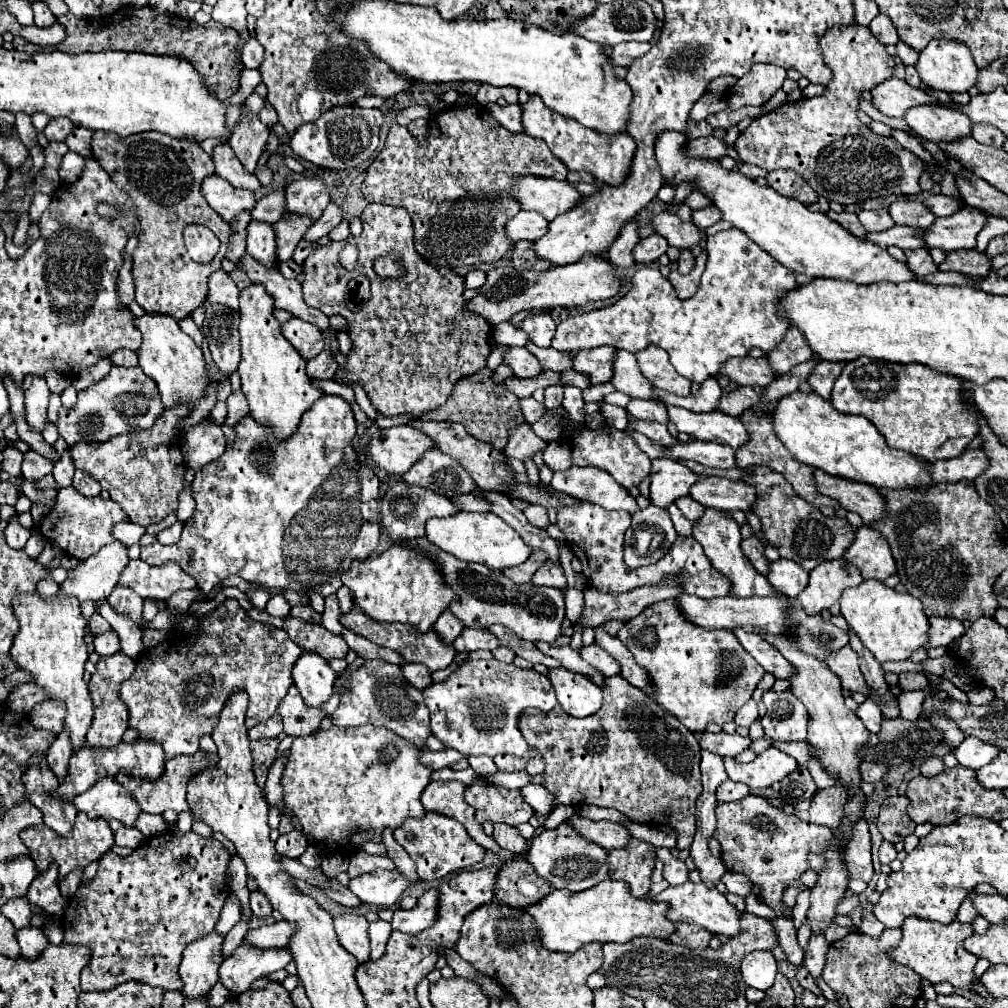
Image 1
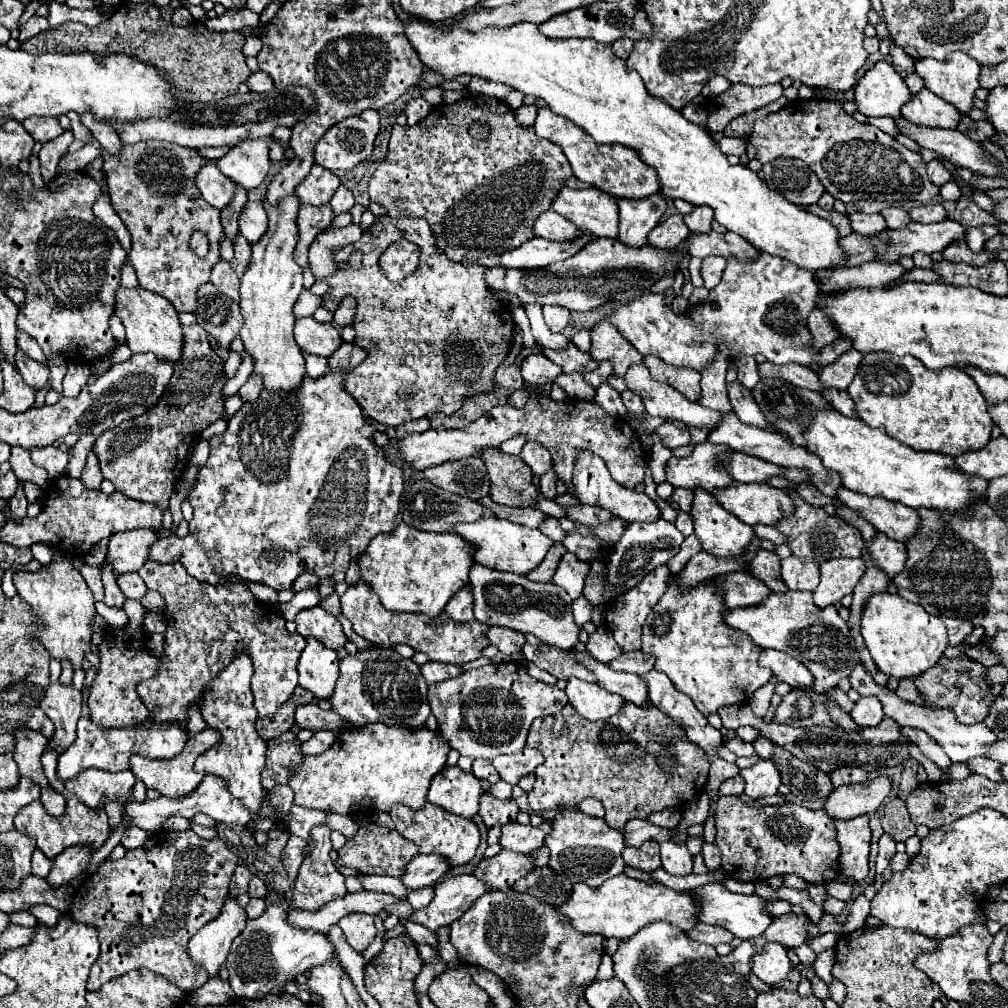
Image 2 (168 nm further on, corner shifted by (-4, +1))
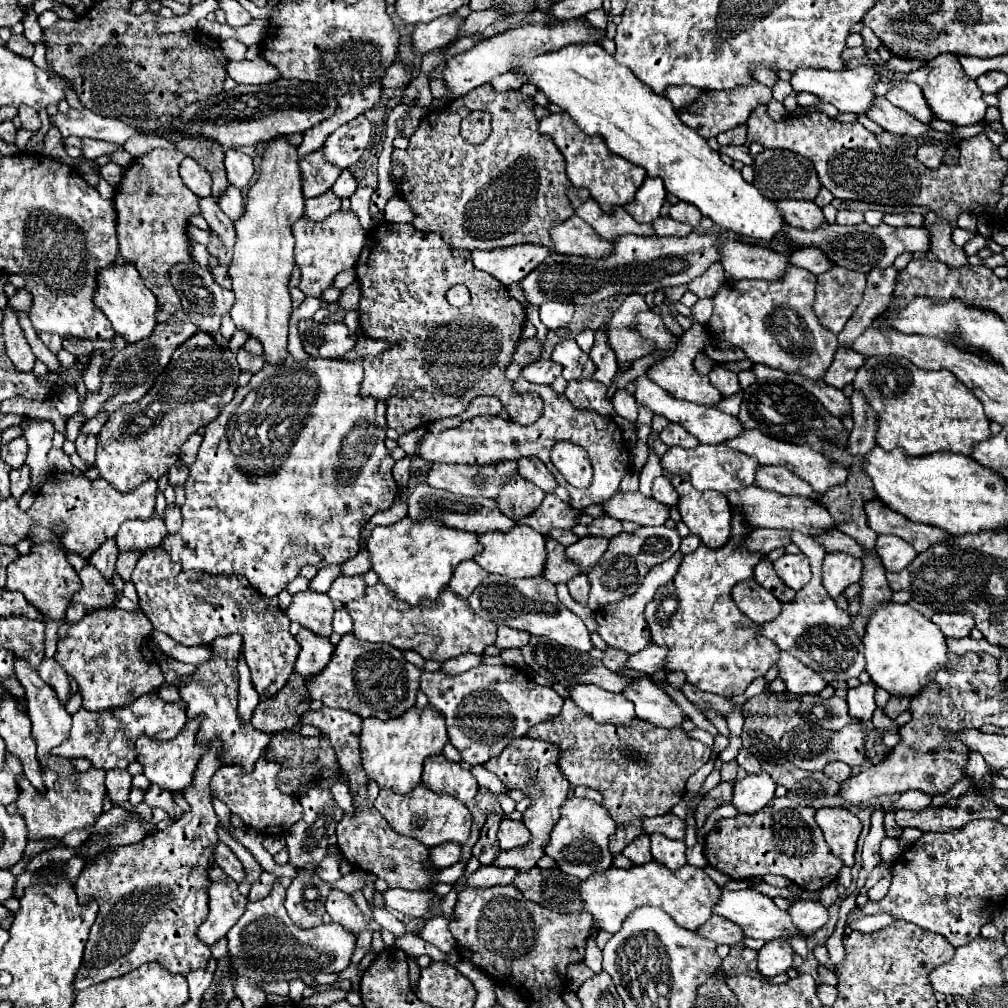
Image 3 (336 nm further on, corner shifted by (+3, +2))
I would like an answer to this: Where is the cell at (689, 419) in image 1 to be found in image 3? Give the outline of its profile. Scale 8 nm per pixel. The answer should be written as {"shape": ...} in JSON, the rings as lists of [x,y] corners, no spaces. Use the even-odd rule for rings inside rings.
{"shape":[[[744,428],[744,432],[740,432],[740,436],[732,438],[732,440],[726,440],[724,442],[728,448],[732,450],[738,450],[738,452],[744,452],[748,456],[754,456],[758,460],[758,464],[782,464],[786,468],[790,468],[798,478],[806,480],[814,492],[818,494],[824,494],[828,488],[832,486],[838,486],[838,484],[844,484],[846,476],[848,476],[848,470],[842,468],[842,466],[836,466],[832,464],[830,460],[826,460],[820,452],[808,448],[808,446],[796,446],[796,444],[788,444],[788,442],[780,442],[772,436],[766,436],[762,434],[760,430],[750,430],[750,428]]]}

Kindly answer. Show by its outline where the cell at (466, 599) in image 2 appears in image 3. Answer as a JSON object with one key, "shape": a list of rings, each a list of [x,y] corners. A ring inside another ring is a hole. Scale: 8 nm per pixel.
{"shape":[[[466,560],[456,568],[456,574],[452,576],[448,588],[462,596],[464,600],[468,600],[468,596],[474,592],[474,588],[488,576],[488,572],[484,572],[484,568],[480,568],[474,560]]]}

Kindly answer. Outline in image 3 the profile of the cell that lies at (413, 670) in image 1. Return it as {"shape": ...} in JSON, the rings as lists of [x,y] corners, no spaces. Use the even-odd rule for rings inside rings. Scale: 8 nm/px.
{"shape":[[[464,654],[464,656],[458,656],[458,658],[452,658],[452,660],[446,660],[444,664],[442,664],[442,672],[444,674],[448,674],[448,676],[452,676],[452,674],[462,674],[462,672],[466,672],[466,670],[470,670],[470,668],[474,668],[474,666],[478,666],[480,664],[480,656],[472,656],[472,654]]]}

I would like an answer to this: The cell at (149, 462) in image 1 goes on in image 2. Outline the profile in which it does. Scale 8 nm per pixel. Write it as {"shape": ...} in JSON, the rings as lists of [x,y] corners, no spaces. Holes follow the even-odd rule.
{"shape":[[[201,325],[183,327],[183,355],[175,363],[175,373],[159,401],[147,413],[127,419],[123,425],[107,429],[107,433],[97,437],[93,451],[101,461],[105,479],[109,479],[119,493],[165,509],[177,479],[185,471],[191,439],[197,439],[211,423],[225,419],[225,383],[223,361],[211,349],[205,329],[201,329]]]}

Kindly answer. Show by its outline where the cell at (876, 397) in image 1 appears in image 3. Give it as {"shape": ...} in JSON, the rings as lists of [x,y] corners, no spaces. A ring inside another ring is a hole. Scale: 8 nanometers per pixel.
{"shape":[[[872,356],[866,358],[866,362],[858,368],[852,386],[856,392],[862,392],[870,408],[876,410],[876,444],[884,450],[894,450],[896,446],[902,446],[904,452],[910,456],[924,456],[932,452],[956,452],[970,456],[978,442],[990,438],[990,422],[982,410],[980,400],[948,370],[928,372],[916,368],[910,360],[904,360],[900,356]]]}

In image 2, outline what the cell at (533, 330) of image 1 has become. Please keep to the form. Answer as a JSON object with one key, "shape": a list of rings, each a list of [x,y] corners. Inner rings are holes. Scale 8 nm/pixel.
{"shape":[[[545,305],[543,307],[543,313],[545,313],[545,321],[549,325],[549,329],[553,333],[561,333],[567,323],[569,323],[569,317],[571,317],[571,311],[565,309],[565,307],[555,307],[555,305]]]}

